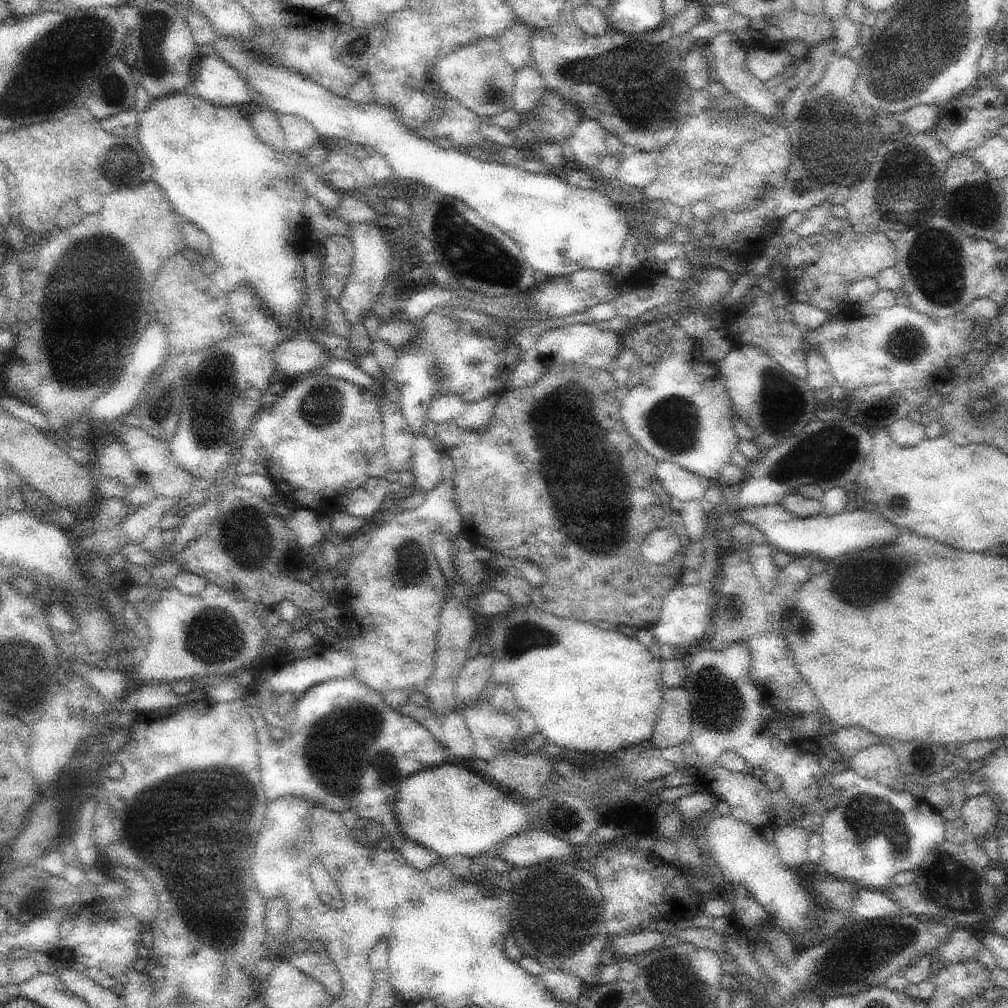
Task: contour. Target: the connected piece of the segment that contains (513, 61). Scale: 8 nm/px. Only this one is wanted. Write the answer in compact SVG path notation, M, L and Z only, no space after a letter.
M515 22L499 36L499 42L501 42L501 56L507 60L507 64L513 66L515 72L519 68L533 64L533 56L531 56L533 30L531 30L531 26L523 24L523 22Z

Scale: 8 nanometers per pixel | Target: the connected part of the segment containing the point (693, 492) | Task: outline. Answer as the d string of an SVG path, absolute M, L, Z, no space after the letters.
M657 462L657 480L663 492L669 492L671 496L677 496L681 502L691 500L703 500L703 492L713 486L711 480L697 476L673 462Z

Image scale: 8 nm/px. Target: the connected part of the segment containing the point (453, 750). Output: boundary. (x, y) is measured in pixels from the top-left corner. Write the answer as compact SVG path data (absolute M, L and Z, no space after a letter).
M459 712L447 716L445 720L441 720L443 732L445 732L445 752L453 754L455 758L467 760L467 762L475 762L475 742L471 738L471 732L467 730L467 724L463 720L463 716Z

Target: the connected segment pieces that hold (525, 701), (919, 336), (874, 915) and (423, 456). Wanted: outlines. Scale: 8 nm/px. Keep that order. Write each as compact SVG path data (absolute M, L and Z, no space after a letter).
M531 602L529 606L525 608L517 608L513 610L513 614L501 614L497 618L491 618L489 622L489 628L491 628L491 646L493 646L493 672L491 672L491 680L493 680L493 686L497 684L505 684L507 688L511 688L511 692L515 694L517 698L517 704L521 708L521 712L527 712L535 726L537 726L537 732L545 734L545 738L561 748L571 748L571 750L579 750L579 752L601 752L601 754L613 754L617 750L621 752L631 752L633 748L637 748L637 752L643 752L647 750L649 746L653 746L653 730L655 730L655 724L657 724L657 718L661 714L661 708L663 708L663 680L661 680L661 660L657 658L655 650L647 650L643 648L635 638L627 638L619 632L613 632L613 630L599 630L595 626L591 626L589 622L575 622L575 620L563 620L563 618L557 618L549 612L541 612L541 610L535 610L535 604Z
M987 298L973 300L963 312L949 318L931 318L899 304L885 310L845 304L825 324L809 332L805 348L811 344L825 356L835 382L845 392L877 384L889 384L895 392L905 388L935 388L935 384L955 380L955 368L965 360L965 354L971 352L971 344L975 342L975 322L985 320L997 324L999 316L1001 308Z
M859 890L855 896L853 910L863 920L881 920L881 918L901 918L903 908L887 896L883 890Z
M425 436L415 438L415 456L413 456L413 478L419 484L419 488L427 494L443 480L443 464L441 454L435 450L433 442Z

